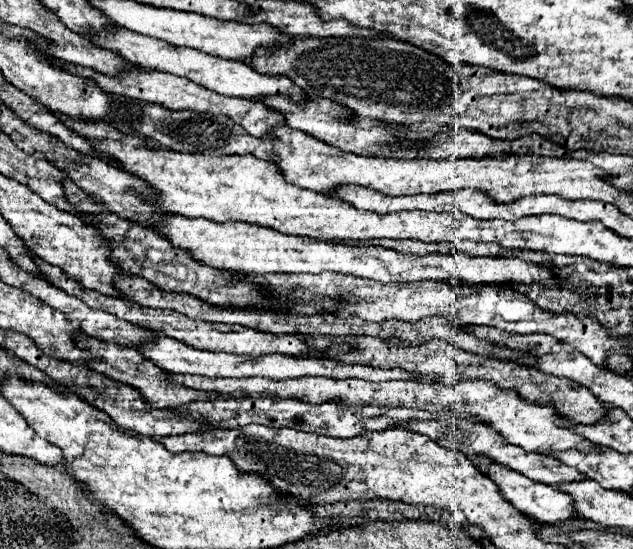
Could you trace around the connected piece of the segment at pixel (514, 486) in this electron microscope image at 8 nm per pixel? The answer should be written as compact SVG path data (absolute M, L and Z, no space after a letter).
M490 464L490 466L482 466L480 468L484 476L492 478L492 482L496 482L500 494L504 496L504 500L508 500L514 508L518 508L520 512L524 512L526 516L532 516L540 522L548 522L548 524L554 524L558 520L568 520L570 516L574 516L574 508L572 508L572 498L548 484L542 484L542 482L534 482L534 480L528 480L526 476L518 474L518 472L512 472L510 468L504 468L500 464Z

